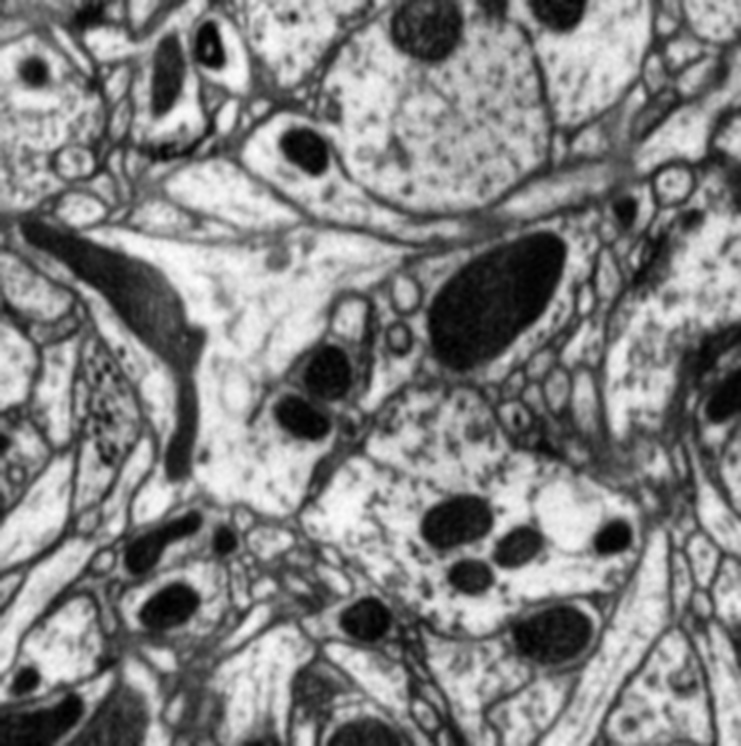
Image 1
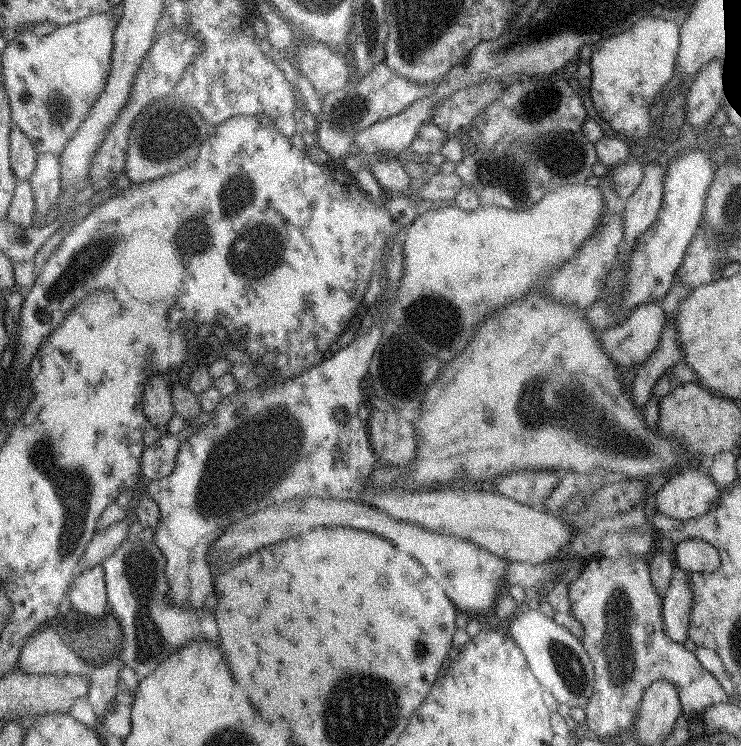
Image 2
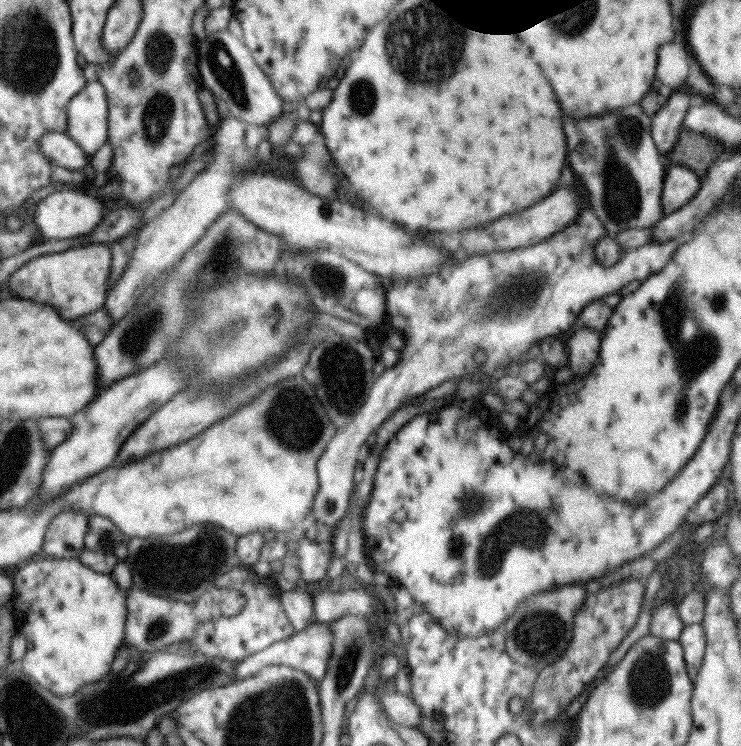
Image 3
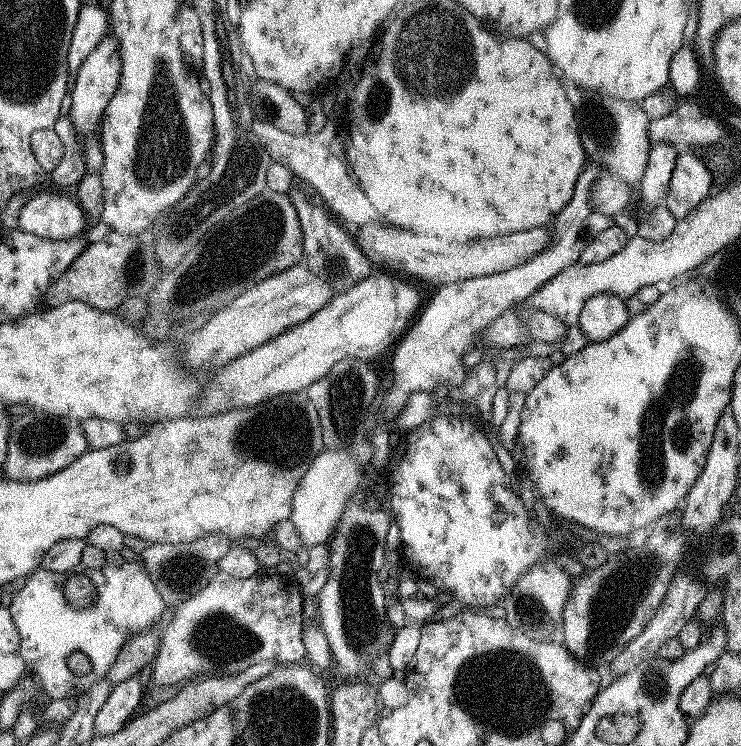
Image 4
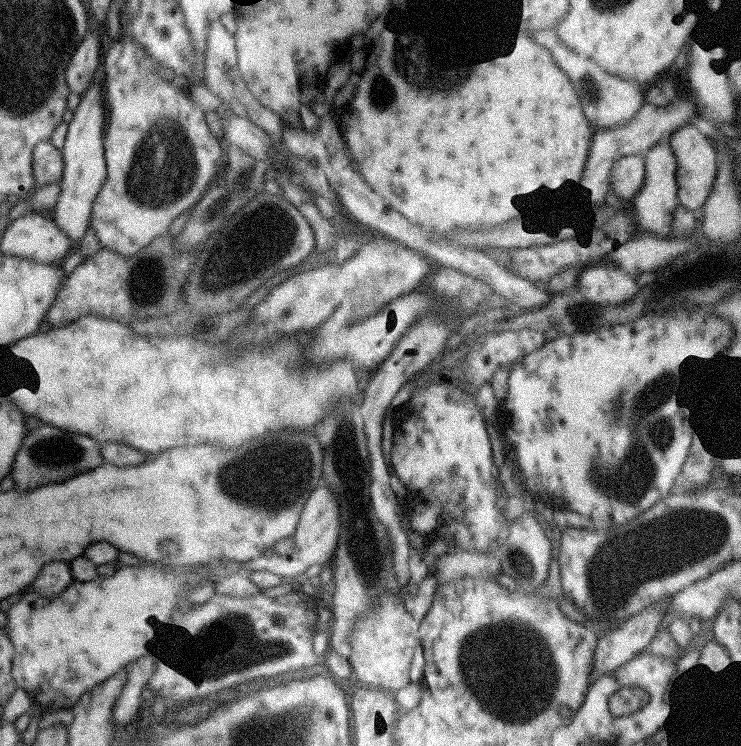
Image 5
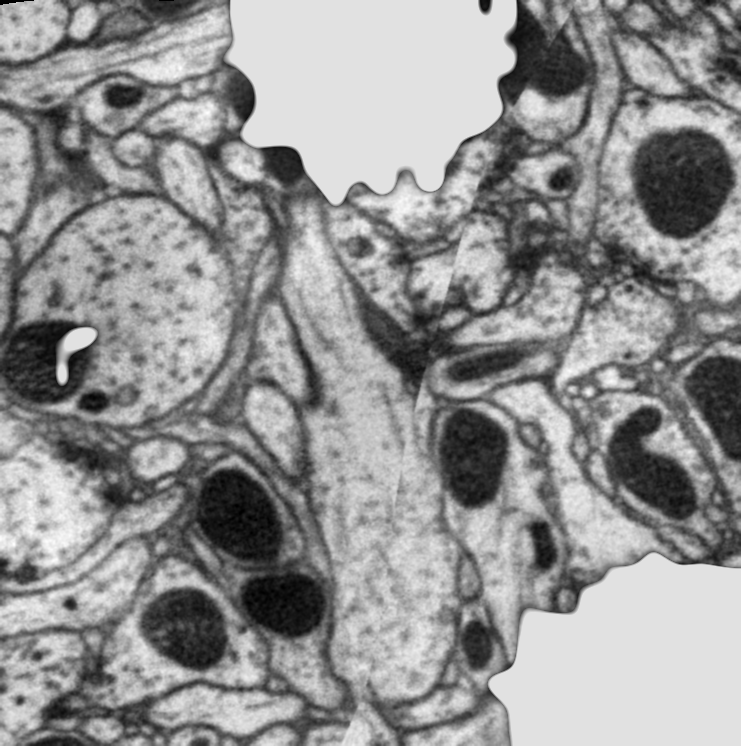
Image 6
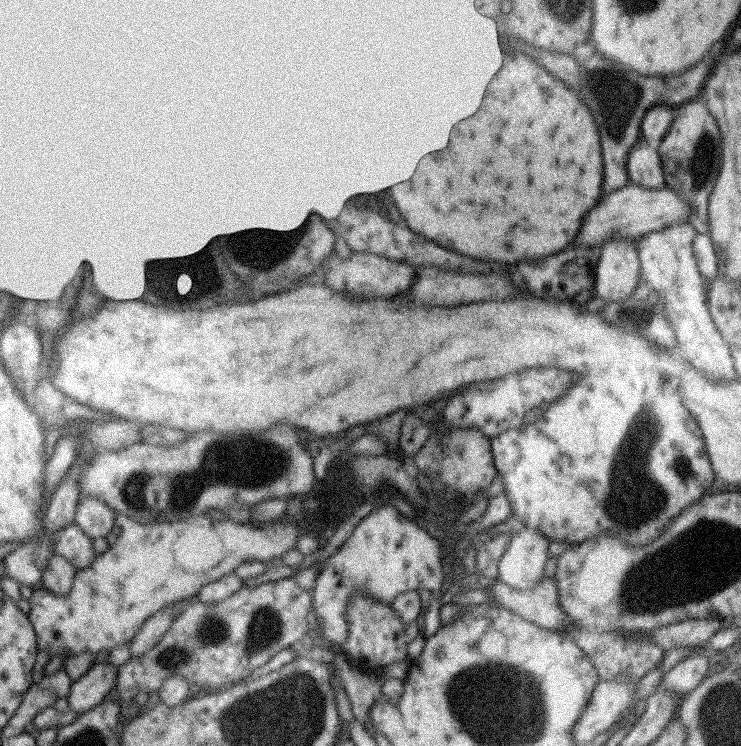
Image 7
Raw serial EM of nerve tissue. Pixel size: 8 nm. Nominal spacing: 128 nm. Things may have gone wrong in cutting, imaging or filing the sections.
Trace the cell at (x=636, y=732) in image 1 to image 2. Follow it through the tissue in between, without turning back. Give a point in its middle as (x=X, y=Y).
(x=50, y=79)

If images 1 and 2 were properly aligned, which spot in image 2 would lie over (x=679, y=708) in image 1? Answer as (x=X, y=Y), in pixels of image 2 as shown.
(x=40, y=78)

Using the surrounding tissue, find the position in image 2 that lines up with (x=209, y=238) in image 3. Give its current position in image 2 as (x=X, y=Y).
(x=548, y=486)

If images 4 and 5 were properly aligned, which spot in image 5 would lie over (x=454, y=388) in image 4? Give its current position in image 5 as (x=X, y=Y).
(x=438, y=355)

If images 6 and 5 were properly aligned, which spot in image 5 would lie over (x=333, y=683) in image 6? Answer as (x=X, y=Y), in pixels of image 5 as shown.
(x=79, y=316)

